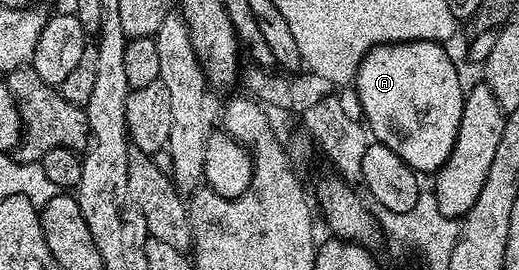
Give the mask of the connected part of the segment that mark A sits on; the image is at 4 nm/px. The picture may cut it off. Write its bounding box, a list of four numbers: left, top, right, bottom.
[353,41,465,175]

